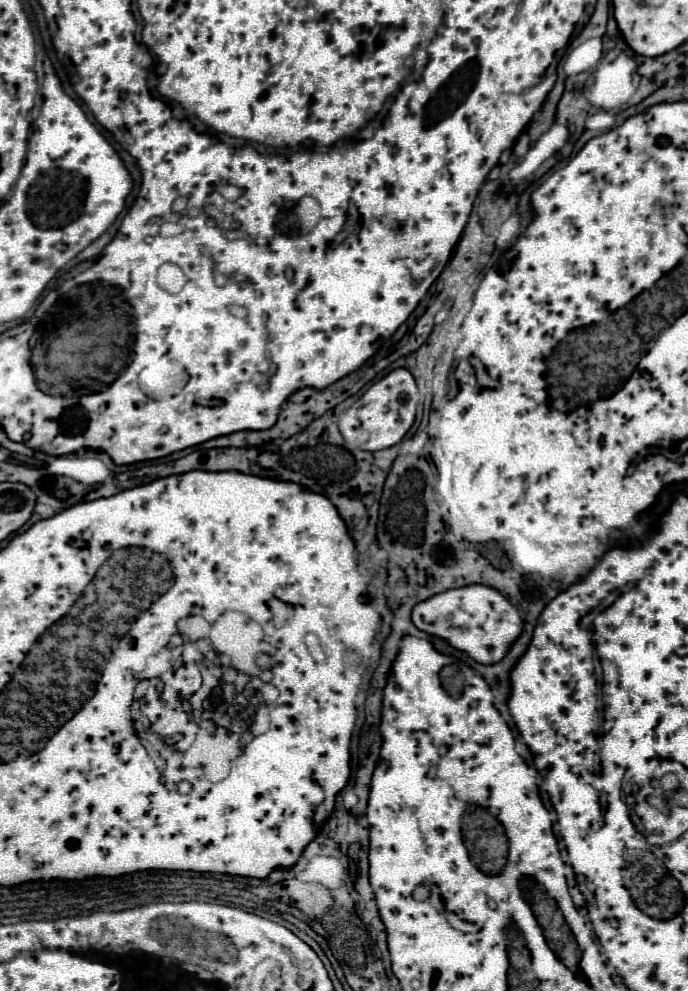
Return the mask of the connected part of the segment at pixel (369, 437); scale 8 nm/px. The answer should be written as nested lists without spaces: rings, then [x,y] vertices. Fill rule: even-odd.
[[[396,368],[376,384],[372,384],[362,398],[358,398],[338,420],[342,438],[366,452],[376,452],[398,444],[414,424],[418,404],[418,388],[412,374],[406,368]]]

